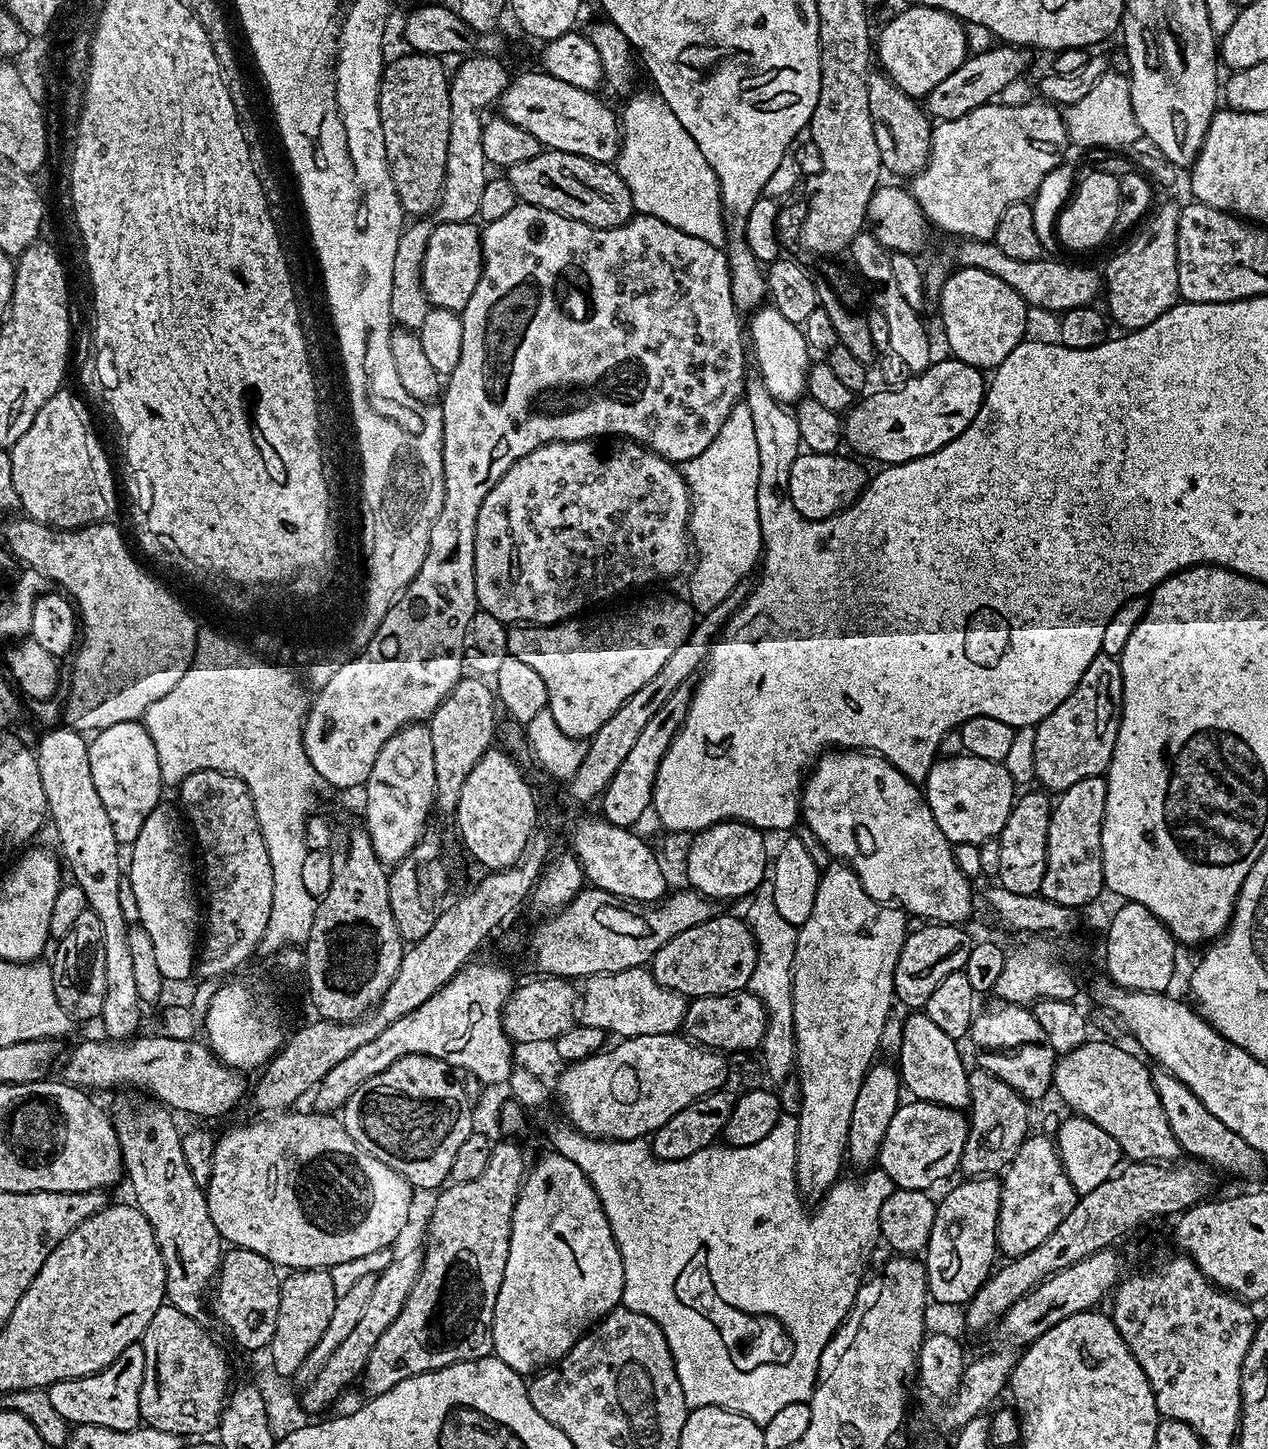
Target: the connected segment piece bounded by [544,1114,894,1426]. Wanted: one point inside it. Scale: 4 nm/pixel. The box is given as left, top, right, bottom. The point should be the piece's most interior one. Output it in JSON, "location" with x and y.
{"location":[748,1295]}

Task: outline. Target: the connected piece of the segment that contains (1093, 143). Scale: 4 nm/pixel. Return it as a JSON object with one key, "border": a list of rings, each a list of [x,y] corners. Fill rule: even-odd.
{"border":[[[1109,70],[1105,76],[1082,98],[1082,102],[1067,105],[1063,113],[1064,123],[1068,126],[1068,139],[1080,148],[1116,148],[1127,146],[1141,139],[1138,118],[1134,118],[1134,106],[1130,98],[1132,85],[1127,75],[1119,76],[1116,70]]]}

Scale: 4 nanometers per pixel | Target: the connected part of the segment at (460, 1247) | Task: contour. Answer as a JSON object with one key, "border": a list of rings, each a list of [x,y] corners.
{"border":[[[493,1143],[490,1162],[474,1182],[449,1183],[439,1193],[428,1224],[428,1249],[423,1249],[420,1273],[394,1322],[378,1338],[362,1373],[362,1384],[369,1397],[386,1394],[398,1382],[418,1374],[433,1372],[463,1360],[480,1360],[493,1355],[492,1319],[494,1302],[506,1274],[506,1258],[510,1254],[512,1215],[520,1188],[524,1184],[526,1163],[524,1152],[516,1144]]]}

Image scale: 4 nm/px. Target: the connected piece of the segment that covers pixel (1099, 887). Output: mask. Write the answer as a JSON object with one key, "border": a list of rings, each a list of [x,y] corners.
{"border":[[[1104,776],[1082,778],[1082,782],[1074,782],[1065,792],[1055,797],[1050,814],[1050,834],[1046,838],[1046,875],[1042,878],[1039,895],[1050,902],[1058,902],[1058,906],[1070,906],[1084,910],[1105,891],[1104,871],[1102,870],[1102,822],[1106,814],[1106,790],[1108,782]]]}

